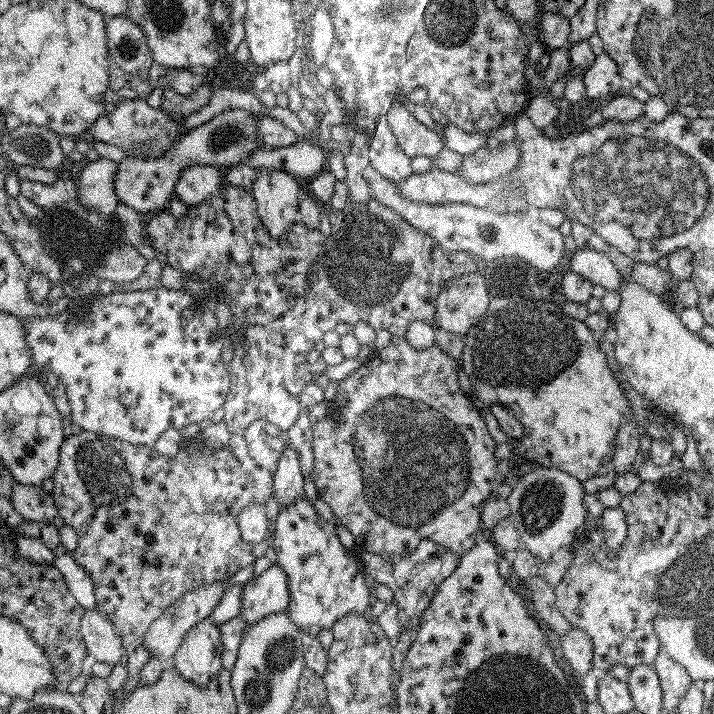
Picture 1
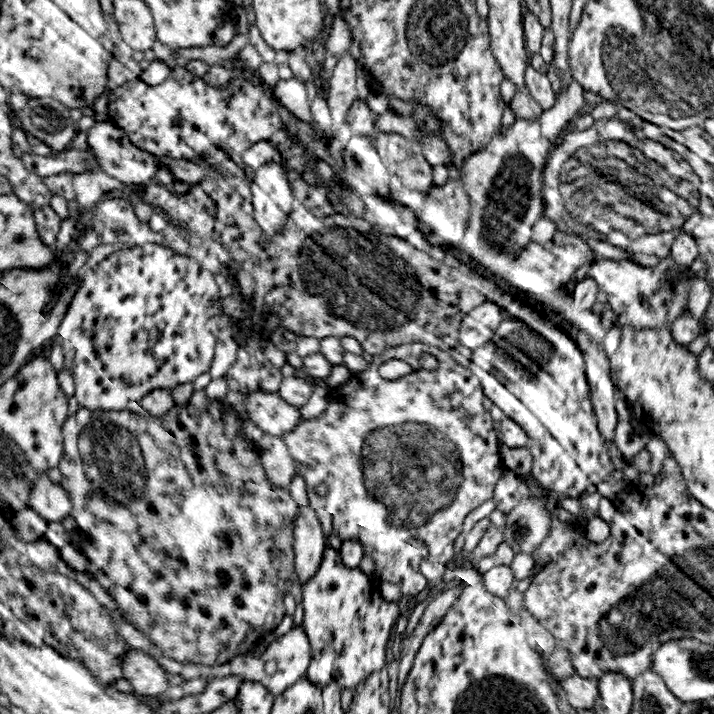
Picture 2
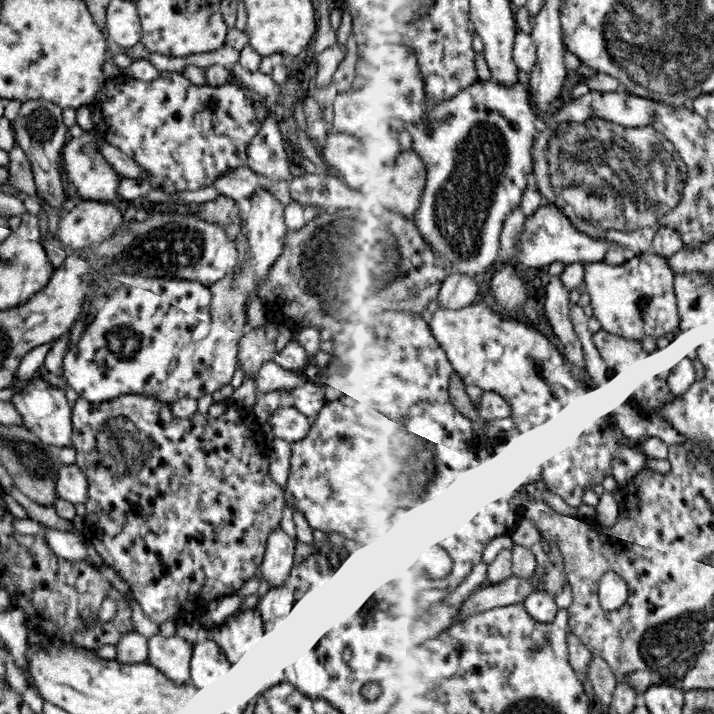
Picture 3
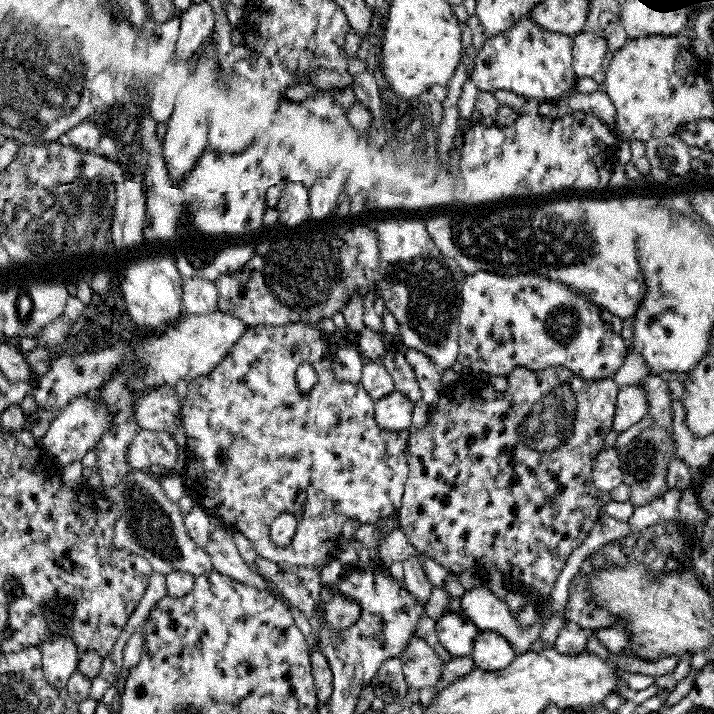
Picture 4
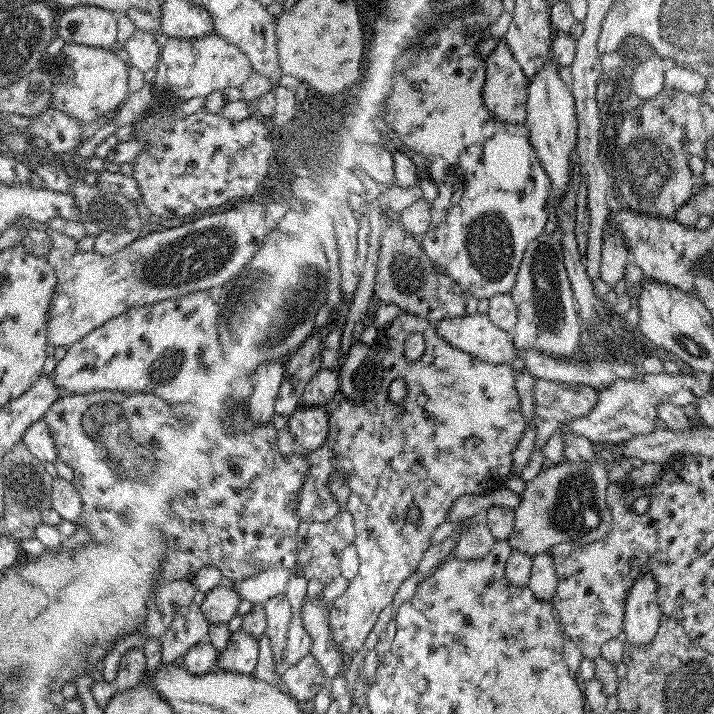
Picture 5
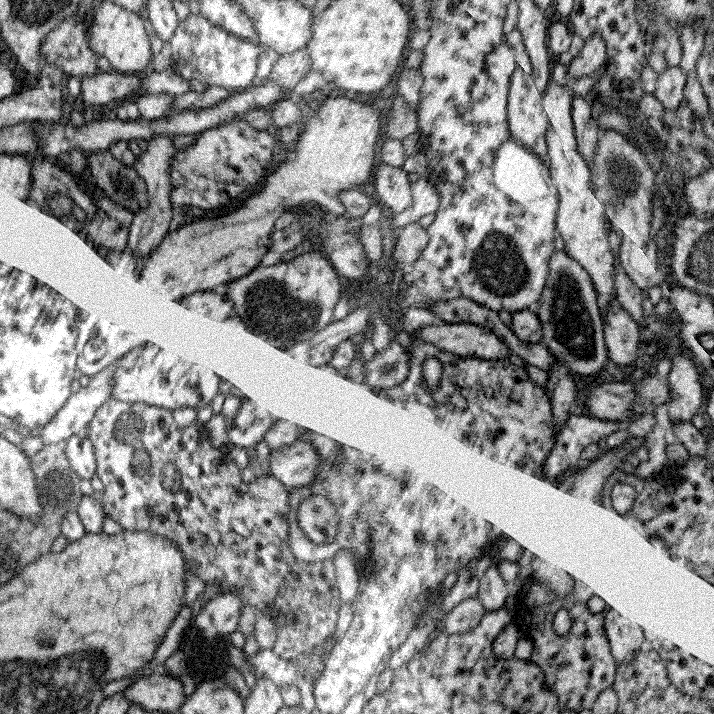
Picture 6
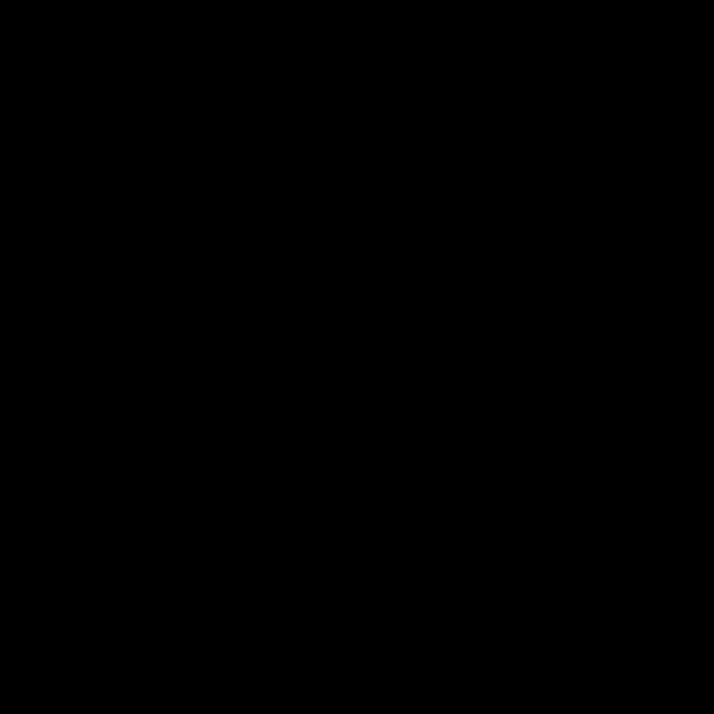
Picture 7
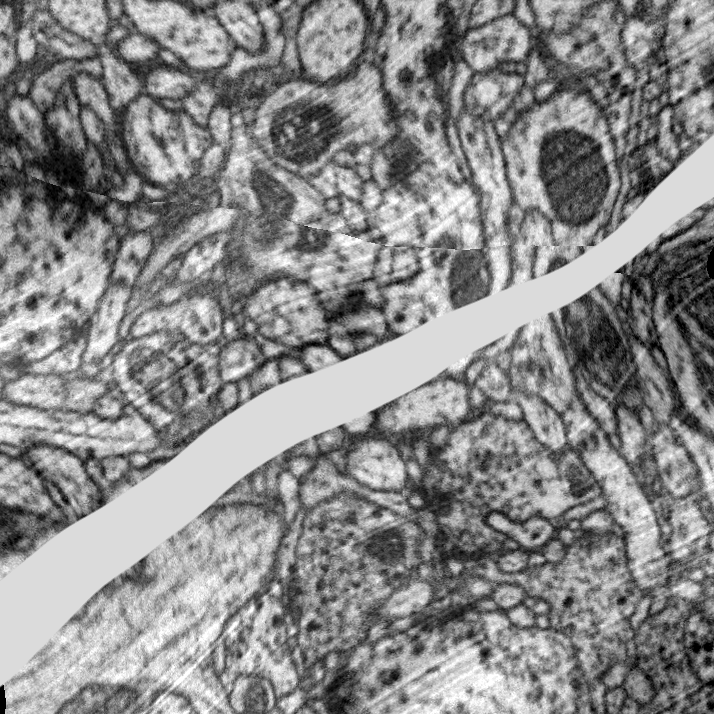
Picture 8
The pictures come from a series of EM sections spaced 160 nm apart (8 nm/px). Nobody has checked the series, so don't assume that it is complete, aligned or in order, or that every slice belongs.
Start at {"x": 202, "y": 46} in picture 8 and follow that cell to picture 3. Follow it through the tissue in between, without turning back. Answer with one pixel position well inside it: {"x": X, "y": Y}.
{"x": 181, "y": 18}

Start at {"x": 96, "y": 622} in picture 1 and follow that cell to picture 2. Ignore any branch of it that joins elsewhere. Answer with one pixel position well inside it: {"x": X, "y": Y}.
{"x": 145, "y": 672}

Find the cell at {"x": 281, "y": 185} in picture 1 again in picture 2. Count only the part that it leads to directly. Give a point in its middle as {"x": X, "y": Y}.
{"x": 272, "y": 201}

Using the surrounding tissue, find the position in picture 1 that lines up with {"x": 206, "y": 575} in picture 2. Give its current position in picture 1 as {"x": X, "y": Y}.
{"x": 170, "y": 563}

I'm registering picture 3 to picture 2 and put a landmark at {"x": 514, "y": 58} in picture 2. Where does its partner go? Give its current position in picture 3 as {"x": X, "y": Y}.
{"x": 494, "y": 18}

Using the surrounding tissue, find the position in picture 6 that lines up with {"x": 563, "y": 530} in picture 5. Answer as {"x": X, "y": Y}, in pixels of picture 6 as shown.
{"x": 544, "y": 594}

